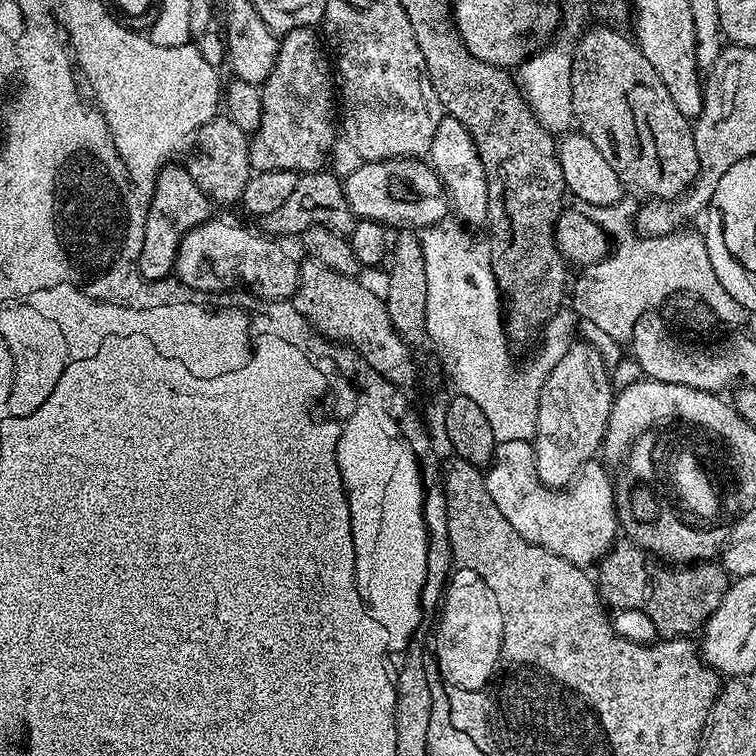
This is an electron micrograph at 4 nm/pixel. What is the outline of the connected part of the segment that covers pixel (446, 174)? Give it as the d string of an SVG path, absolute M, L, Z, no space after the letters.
M445 115L438 122L438 130L434 134L427 155L430 157L436 177L444 183L451 211L465 221L473 220L474 223L483 225L488 219L486 170L474 146L474 138L466 130L466 126L462 126L462 122L456 120L455 117Z

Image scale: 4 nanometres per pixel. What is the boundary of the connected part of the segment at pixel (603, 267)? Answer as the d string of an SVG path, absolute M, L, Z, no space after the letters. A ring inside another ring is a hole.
M621 200L614 204L587 204L583 207L583 212L587 214L591 221L597 221L603 230L612 239L612 253L609 253L598 263L589 264L581 269L580 276L572 284L570 294L570 304L573 311L581 319L588 319L599 326L608 336L618 343L626 344L631 341L633 328L641 317L647 315L650 311L669 297L675 297L677 294L686 293L697 296L705 302L711 310L717 321L724 321L728 324L743 325L747 321L747 309L722 284L717 275L710 266L708 251L704 245L703 235L697 232L684 232L677 230L669 233L667 236L641 236L635 228L637 207L630 205L626 200Z

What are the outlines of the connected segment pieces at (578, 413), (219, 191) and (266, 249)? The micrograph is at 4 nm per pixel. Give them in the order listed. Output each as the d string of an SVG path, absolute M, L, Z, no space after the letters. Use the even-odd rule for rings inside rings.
M573 342L566 350L566 354L562 354L558 366L549 371L546 386L542 386L538 406L538 426L534 437L536 469L546 487L567 489L580 475L584 465L595 457L592 455L601 451L614 399L614 387L612 388L612 380L608 377L608 373L610 367L603 360L602 354L594 345L587 342Z
M217 114L197 129L194 133L195 140L196 161L187 165L188 173L209 200L225 200L226 203L235 205L246 190L246 182L254 171L248 153L250 136L240 130L227 114Z
M219 218L194 226L180 243L174 269L175 279L198 294L220 292L235 284L249 284L268 302L287 301L295 297L296 287L300 284L297 261L292 261L291 254L282 245L275 244L277 241L271 235L256 232L240 224L227 224Z

